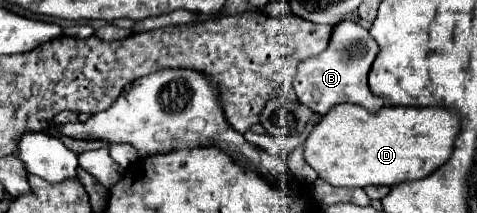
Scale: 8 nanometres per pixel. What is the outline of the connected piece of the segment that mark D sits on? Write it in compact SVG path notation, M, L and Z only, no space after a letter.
M342 103L330 109L312 127L304 141L304 159L318 173L320 179L334 187L368 187L368 185L396 185L402 181L416 181L438 165L444 165L452 153L452 141L458 135L458 119L442 107L382 107L378 113L368 113L360 105Z

